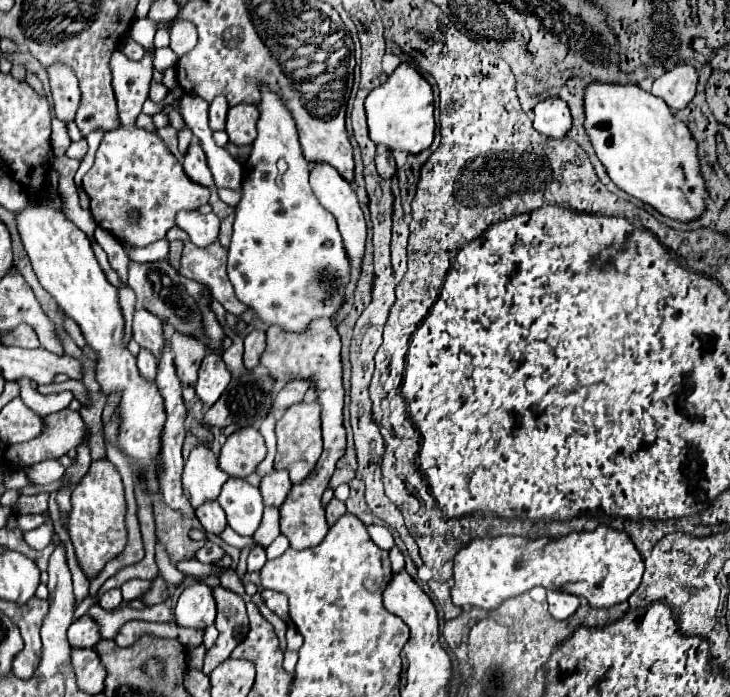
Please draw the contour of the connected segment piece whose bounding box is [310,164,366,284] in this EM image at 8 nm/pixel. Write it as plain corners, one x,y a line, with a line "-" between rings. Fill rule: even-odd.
312,164
312,170
310,170
310,186
318,198
318,202
334,214
336,222
338,222
338,230
344,238
344,248
350,256
350,262
352,262
352,284
356,284
358,276
360,276
360,260
362,260
362,254
364,254
364,242
366,242
366,222
364,222
364,214
358,206
358,200
356,200
356,192
352,190
350,182
348,180
342,180
342,176
338,176
338,170
336,168
330,168
330,164

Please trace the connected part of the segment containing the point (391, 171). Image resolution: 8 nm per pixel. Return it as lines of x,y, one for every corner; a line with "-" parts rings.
378,150
378,154
376,154
376,168
378,168
378,174
384,180
394,178
394,174
396,174
396,160
394,160
390,150

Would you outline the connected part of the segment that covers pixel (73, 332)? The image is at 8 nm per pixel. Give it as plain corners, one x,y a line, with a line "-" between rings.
63,315
63,325
68,335
75,341
75,343
80,348
86,347
86,341
84,340
84,336
76,322
74,322
66,315

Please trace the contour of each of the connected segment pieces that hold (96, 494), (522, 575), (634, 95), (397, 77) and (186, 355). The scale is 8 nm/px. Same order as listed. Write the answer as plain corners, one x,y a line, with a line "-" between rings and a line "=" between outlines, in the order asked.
94,460
86,476
72,492
72,512
70,512
70,540
76,550
76,560
80,568
92,578
104,564
122,552
126,546
126,526
124,526
126,502
124,486
118,468
108,460
=
598,526
594,532
572,532
562,538
484,538
472,540
454,556
452,602
456,606
494,610
508,598
534,586
544,586
546,590
562,590
586,598
592,608
610,608
628,600
638,588
642,574
644,560
630,536
610,526
=
590,82
584,88
584,128
596,150
598,160
604,164
610,180
626,194
654,206
660,214
680,222
694,220
704,210
704,180
698,166
696,142
684,122
676,120
666,102
636,84
602,84
=
400,64
384,84
374,88
366,98
366,118
370,140
376,146
420,154
434,140
434,96
430,84
410,66
=
182,332
172,334
172,352
176,372
182,384
194,384
198,378
198,368
206,356
206,346
196,336
182,336

